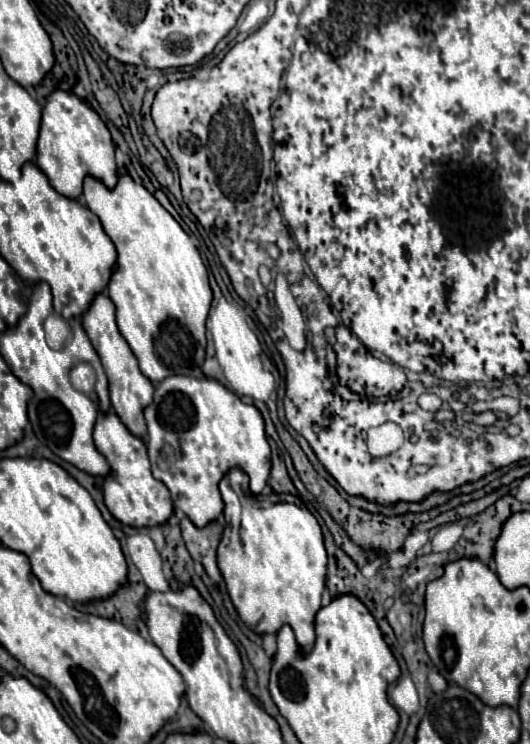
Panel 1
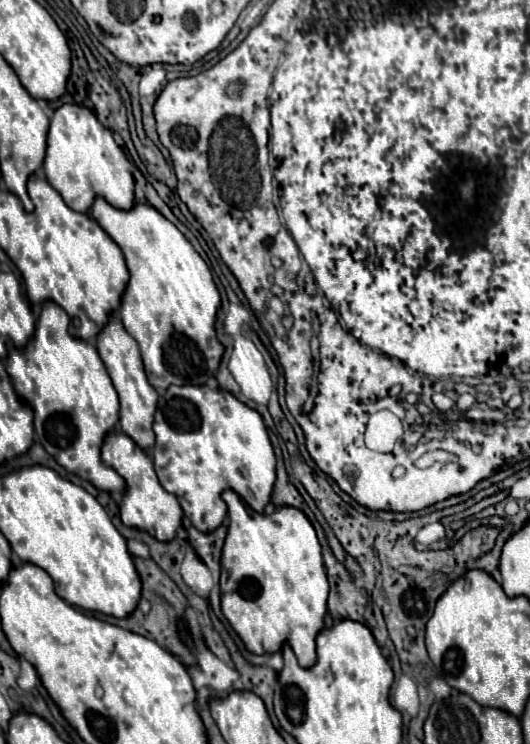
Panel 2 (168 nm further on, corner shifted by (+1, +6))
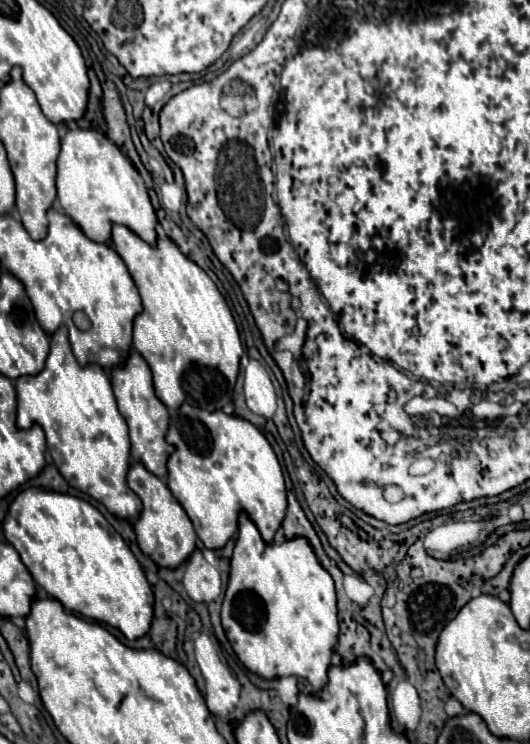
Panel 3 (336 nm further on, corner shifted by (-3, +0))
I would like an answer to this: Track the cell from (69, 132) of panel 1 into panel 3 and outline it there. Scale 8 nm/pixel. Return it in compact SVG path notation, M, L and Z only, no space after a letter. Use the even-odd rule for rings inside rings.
M70 129L62 139L58 157L58 203L82 233L96 243L110 243L112 225L126 225L148 245L156 247L156 213L144 181L132 161L104 135L94 129Z

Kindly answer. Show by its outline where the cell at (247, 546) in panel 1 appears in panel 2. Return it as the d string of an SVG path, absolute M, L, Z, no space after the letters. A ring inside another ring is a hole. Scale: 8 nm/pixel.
M226 489L222 499L228 505L228 535L222 549L222 611L236 633L242 637L246 647L252 653L274 653L280 651L282 643L288 639L292 651L298 657L302 667L310 667L316 661L316 633L324 627L326 615L326 599L328 599L328 581L326 569L322 561L322 547L318 543L316 531L308 517L298 509L282 509L282 519L266 519L256 521L246 503L238 493Z

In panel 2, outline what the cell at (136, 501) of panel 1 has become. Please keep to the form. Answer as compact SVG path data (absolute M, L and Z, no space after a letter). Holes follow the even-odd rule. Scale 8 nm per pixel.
M110 431L102 443L102 461L114 471L118 471L120 477L124 477L126 481L126 487L120 499L122 523L128 527L144 529L160 541L170 541L176 535L178 525L182 523L182 507L178 505L178 499L160 485L152 459L126 433Z

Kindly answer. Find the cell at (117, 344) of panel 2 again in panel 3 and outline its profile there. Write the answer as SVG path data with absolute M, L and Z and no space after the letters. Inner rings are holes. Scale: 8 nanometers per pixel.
M130 351L130 357L122 369L112 369L112 389L118 401L118 409L122 417L128 423L130 429L130 443L132 443L132 459L136 463L142 463L152 475L164 479L166 477L166 461L170 453L174 451L174 445L166 441L166 431L170 423L168 409L154 393L152 385L152 373L148 363L138 351Z

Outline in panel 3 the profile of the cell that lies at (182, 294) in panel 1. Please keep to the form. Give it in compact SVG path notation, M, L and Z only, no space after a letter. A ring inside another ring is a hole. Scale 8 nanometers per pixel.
M114 225L112 243L116 253L126 263L142 297L144 311L134 319L134 349L152 369L158 399L168 409L178 409L182 403L190 403L206 411L222 411L232 405L232 389L238 379L240 357L244 349L234 317L214 281L194 261L180 253L180 249L170 239L158 239L158 245L150 247L128 227Z

